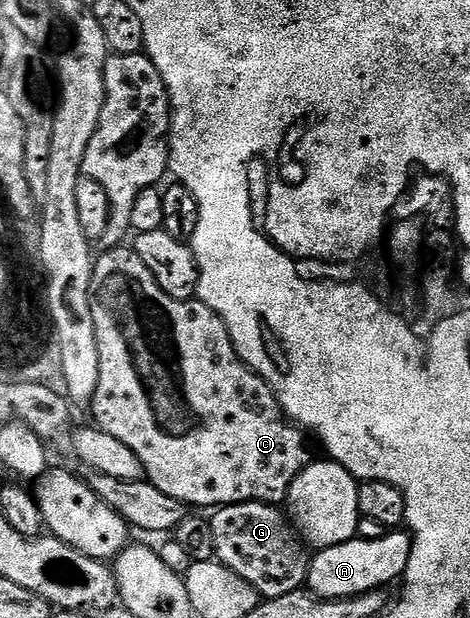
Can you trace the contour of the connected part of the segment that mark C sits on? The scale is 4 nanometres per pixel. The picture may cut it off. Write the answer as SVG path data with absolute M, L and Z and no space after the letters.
M117 247L104 249L95 258L90 283L90 307L94 315L94 335L98 339L98 385L92 395L90 412L95 428L106 431L106 435L114 435L121 443L126 443L134 455L138 455L138 463L142 463L145 478L162 495L170 495L170 499L178 499L183 505L200 509L215 510L225 505L237 505L243 501L264 501L267 505L279 506L288 496L288 489L295 477L309 460L308 449L304 446L305 434L287 417L282 415L280 404L276 402L276 392L261 377L245 365L241 357L237 357L236 348L228 334L226 323L199 299L179 301L170 299L162 287L146 271L146 263L138 259L135 248Z

